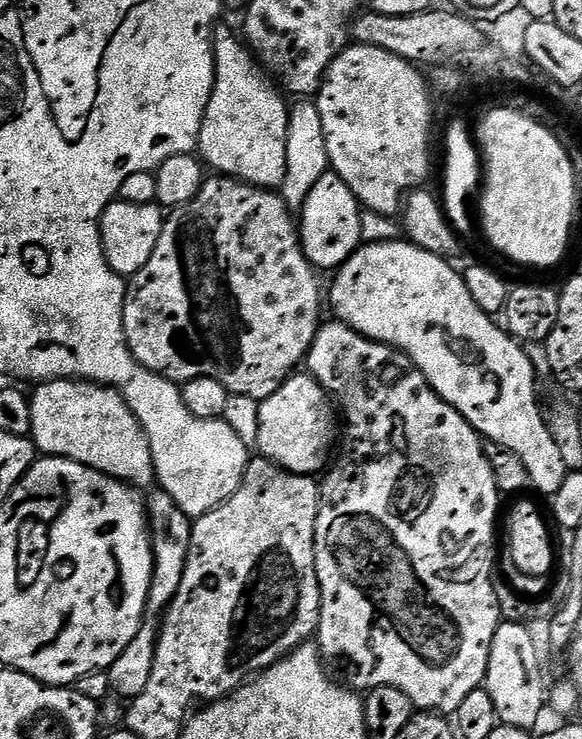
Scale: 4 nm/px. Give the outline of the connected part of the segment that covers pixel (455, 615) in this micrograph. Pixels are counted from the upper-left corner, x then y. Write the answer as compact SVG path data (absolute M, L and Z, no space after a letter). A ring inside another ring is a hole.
M343 322L331 323L321 323L312 349L306 357L307 371L323 386L325 392L334 397L342 413L343 423L344 420L348 423L342 428L343 440L339 445L338 455L323 473L320 484L320 513L316 523L316 573L320 583L318 647L325 657L341 656L344 659L334 661L330 668L333 673L341 672L344 675L343 683L353 690L394 686L401 688L417 709L454 714L458 706L462 706L466 694L483 685L484 678L488 675L490 646L494 642L498 626L502 623L500 603L496 597L496 580L492 576L492 551L496 548L496 515L500 512L502 493L484 453L485 441L480 433L475 432L470 422L466 422L466 418L462 418L462 414L458 414L454 406L446 403L429 386L422 370L414 366L414 362L405 352L366 338Z

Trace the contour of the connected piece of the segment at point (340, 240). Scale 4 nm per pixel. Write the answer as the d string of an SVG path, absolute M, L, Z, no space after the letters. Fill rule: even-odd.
M331 170L324 172L322 178L314 182L314 190L310 190L298 212L300 244L313 268L339 270L360 249L364 240L365 219L362 205L354 190L350 190L350 186L342 182L338 173Z

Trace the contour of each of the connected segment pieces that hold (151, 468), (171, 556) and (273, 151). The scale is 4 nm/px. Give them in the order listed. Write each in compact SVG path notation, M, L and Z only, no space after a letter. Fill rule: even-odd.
M45 380L37 383L35 388L36 393L33 391L30 396L32 401L32 435L30 439L44 456L61 456L67 460L73 460L82 466L98 470L110 478L122 480L137 490L145 490L144 488L148 488L151 484L155 485L157 483L156 467L154 466L152 451L150 450L150 442L146 438L143 426L138 422L136 415L130 410L130 406L128 405L128 401L125 400L124 395L107 384L94 384L91 380Z
M163 490L147 493L146 510L152 521L152 536L154 539L154 563L152 566L152 585L148 591L148 610L144 613L144 623L141 624L134 642L126 646L126 650L111 668L107 669L112 683L112 692L121 698L135 698L146 690L146 682L150 682L150 674L154 670L156 644L160 641L162 617L167 613L172 599L184 581L184 571L188 565L188 551L192 549L193 521L176 504L174 498Z
M224 26L217 27L214 33L212 53L216 63L216 77L214 90L210 94L210 102L206 106L206 114L202 122L198 152L203 163L217 173L233 176L235 180L254 184L258 188L276 190L283 185L284 175L288 173L290 104L288 108L287 102L280 97L281 89L274 83L273 77L265 71L261 61L257 59L247 43L237 33L236 36Z

